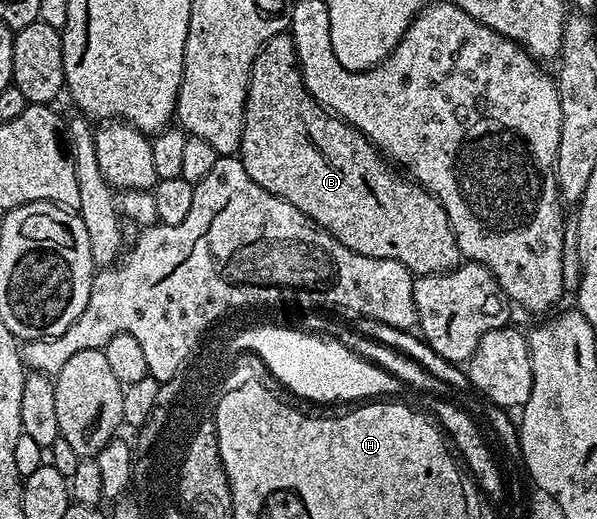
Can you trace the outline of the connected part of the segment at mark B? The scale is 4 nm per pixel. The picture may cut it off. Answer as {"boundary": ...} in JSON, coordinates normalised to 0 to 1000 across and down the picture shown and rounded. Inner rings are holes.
{"boundary":[[[477,60],[459,67],[459,75],[446,81],[439,91],[439,98],[432,98],[432,106],[425,114],[425,129],[415,154],[415,181],[412,183],[412,206],[409,208],[409,243],[405,245],[405,268],[402,270],[399,301],[402,312],[412,322],[412,337],[419,337],[419,345],[425,345],[425,353],[432,353],[432,360],[452,368],[452,376],[466,376],[466,383],[479,383],[479,391],[486,391],[492,399],[499,399],[499,407],[506,407],[506,414],[513,414],[533,437],[539,437],[553,453],[559,453],[559,461],[566,461],[566,468],[586,476],[586,484],[605,487],[615,495],[660,499],[667,507],[678,511],[693,530],[750,526],[772,509],[771,478],[764,466],[760,445],[754,437],[754,422],[747,414],[737,385],[725,372],[719,372],[705,356],[697,355],[695,349],[688,345],[675,349],[668,341],[672,335],[652,316],[643,297],[623,274],[615,272],[591,241],[580,239],[571,225],[564,225],[563,220],[553,218],[548,210],[538,206],[513,175],[509,154],[503,143],[503,123],[496,112],[496,92],[489,81],[487,62]]]}

